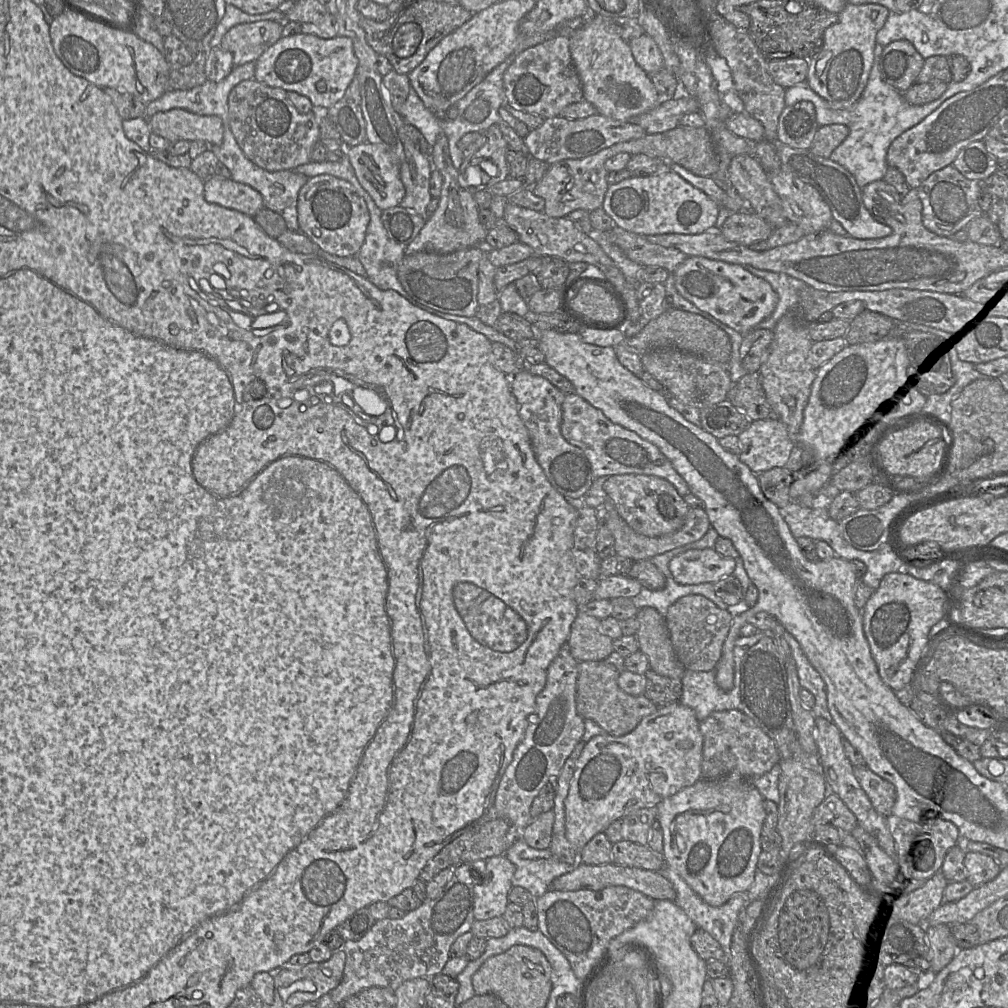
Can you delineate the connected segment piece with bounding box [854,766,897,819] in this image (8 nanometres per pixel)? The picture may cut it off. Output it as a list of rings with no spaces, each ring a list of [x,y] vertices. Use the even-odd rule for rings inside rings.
[[[855,766],[854,775],[875,810],[886,818],[892,819],[892,809],[897,798],[895,786],[867,766]]]

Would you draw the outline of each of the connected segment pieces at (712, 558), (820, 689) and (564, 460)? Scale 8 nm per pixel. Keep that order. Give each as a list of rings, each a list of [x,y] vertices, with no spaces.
[[[714,548],[688,549],[669,562],[673,579],[683,585],[714,584],[732,575],[735,566],[735,559],[721,556]]]
[[[785,632],[785,639],[789,645],[791,655],[796,663],[797,674],[801,688],[808,690],[815,697],[812,713],[815,718],[822,717],[832,721],[827,701],[827,690],[824,680],[818,671],[811,665],[797,640]]]
[[[519,369],[510,376],[511,393],[518,404],[518,414],[527,428],[532,450],[551,485],[567,500],[578,504],[593,483],[592,469],[583,451],[568,443],[561,434],[562,404],[565,394],[547,379]]]

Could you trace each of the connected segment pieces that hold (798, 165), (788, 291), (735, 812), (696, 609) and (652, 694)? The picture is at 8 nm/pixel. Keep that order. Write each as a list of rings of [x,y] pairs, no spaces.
[[[780,141],[776,142],[776,151],[781,161],[781,169],[795,174],[804,182],[812,185],[828,204],[832,219],[840,223],[847,234],[858,239],[878,239],[892,233],[892,229],[876,221],[865,207],[862,189],[854,176],[842,165],[829,158],[813,154],[809,149],[798,149]]]
[[[745,265],[746,269],[755,276],[766,280],[778,295],[778,303],[774,311],[754,329],[772,330],[776,323],[789,311],[796,310],[798,312],[799,291],[807,284],[786,273],[771,272],[755,268],[751,265]]]
[[[728,774],[718,779],[701,778],[695,784],[663,799],[657,806],[657,820],[663,831],[666,864],[711,906],[721,906],[736,893],[746,893],[755,879],[762,852],[760,836],[766,818],[764,798],[751,782],[740,774]]]
[[[700,594],[686,595],[669,606],[664,616],[673,650],[686,671],[707,672],[716,667],[732,623],[732,615]]]
[[[649,669],[645,674],[646,689],[644,696],[658,707],[680,702],[682,679],[669,678]]]

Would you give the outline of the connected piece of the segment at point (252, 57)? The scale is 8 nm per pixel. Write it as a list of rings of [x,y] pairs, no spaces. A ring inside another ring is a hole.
[[[272,20],[238,24],[225,33],[219,47],[232,53],[234,66],[256,62],[283,37],[282,31],[283,24]]]

